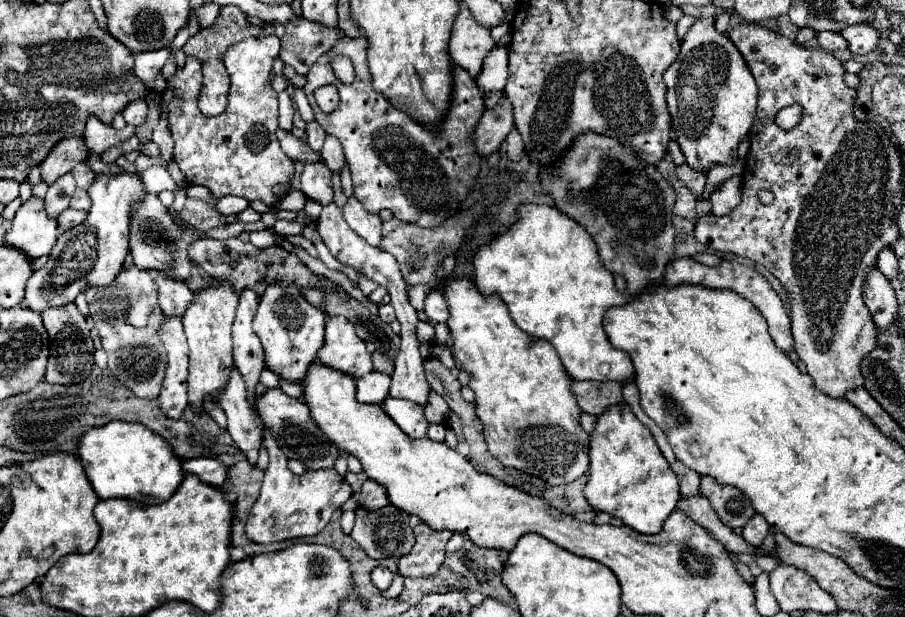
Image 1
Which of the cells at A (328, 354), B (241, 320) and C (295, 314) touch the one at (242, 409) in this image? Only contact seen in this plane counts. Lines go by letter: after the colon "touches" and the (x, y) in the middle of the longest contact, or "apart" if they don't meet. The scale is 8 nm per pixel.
A: apart
B: touches (244, 383)
C: apart

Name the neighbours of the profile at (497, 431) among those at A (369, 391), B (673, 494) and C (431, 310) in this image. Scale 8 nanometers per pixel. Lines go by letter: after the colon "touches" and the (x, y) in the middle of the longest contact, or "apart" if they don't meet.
A: apart
B: touches (588, 454)
C: touches (445, 302)

